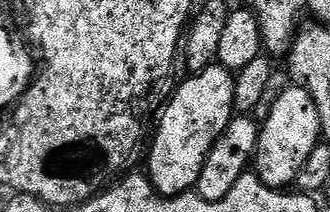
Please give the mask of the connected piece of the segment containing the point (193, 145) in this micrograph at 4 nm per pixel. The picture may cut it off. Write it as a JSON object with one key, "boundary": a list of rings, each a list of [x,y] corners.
{"boundary":[[[213,65],[204,71],[187,76],[189,79],[177,89],[160,119],[156,144],[147,174],[153,188],[164,193],[188,193],[195,188],[202,173],[202,165],[220,135],[234,118],[235,85],[237,76],[223,65]]]}

